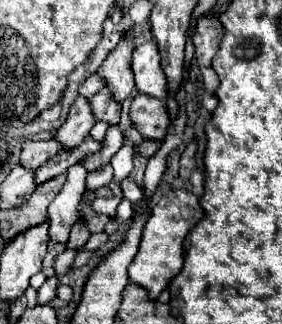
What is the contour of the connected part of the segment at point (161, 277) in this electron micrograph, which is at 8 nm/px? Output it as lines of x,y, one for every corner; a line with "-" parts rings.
172,190
170,194
162,196
158,200
158,204
152,206
150,218
148,218
148,222
144,226
144,232
142,232
140,250
138,250
136,258
132,260
132,264
128,268
130,282
146,288
150,300
156,300
158,294
170,282
170,278
176,276
178,270
182,268
182,264
184,264
182,242
184,242
186,234
192,230
192,226
202,218
202,214
204,212
200,208
198,198
188,190

